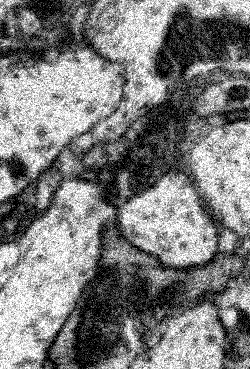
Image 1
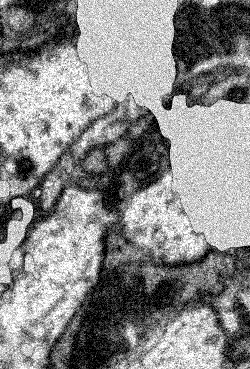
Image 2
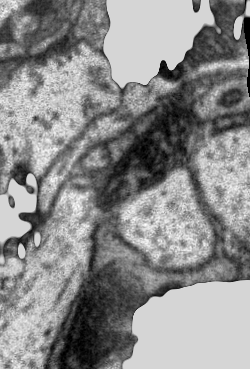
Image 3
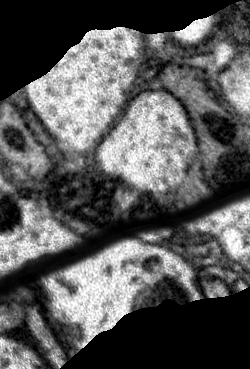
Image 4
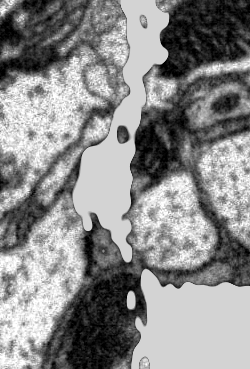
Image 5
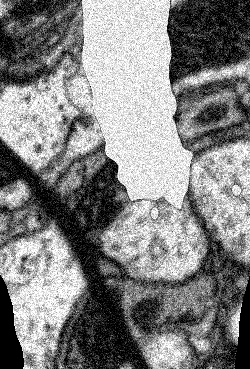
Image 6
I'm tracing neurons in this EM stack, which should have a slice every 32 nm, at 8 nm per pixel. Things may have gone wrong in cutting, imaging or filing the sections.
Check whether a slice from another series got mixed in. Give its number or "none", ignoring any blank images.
none

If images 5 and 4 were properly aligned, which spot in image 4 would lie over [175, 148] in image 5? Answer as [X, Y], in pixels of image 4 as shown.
[81, 178]

